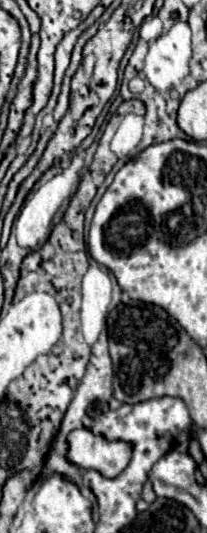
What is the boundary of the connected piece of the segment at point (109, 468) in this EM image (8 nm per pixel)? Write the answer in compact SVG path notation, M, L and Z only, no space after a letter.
M76 429L68 437L68 459L82 469L96 469L104 477L112 479L120 475L132 459L132 445L124 441L108 441L94 435L90 429Z

